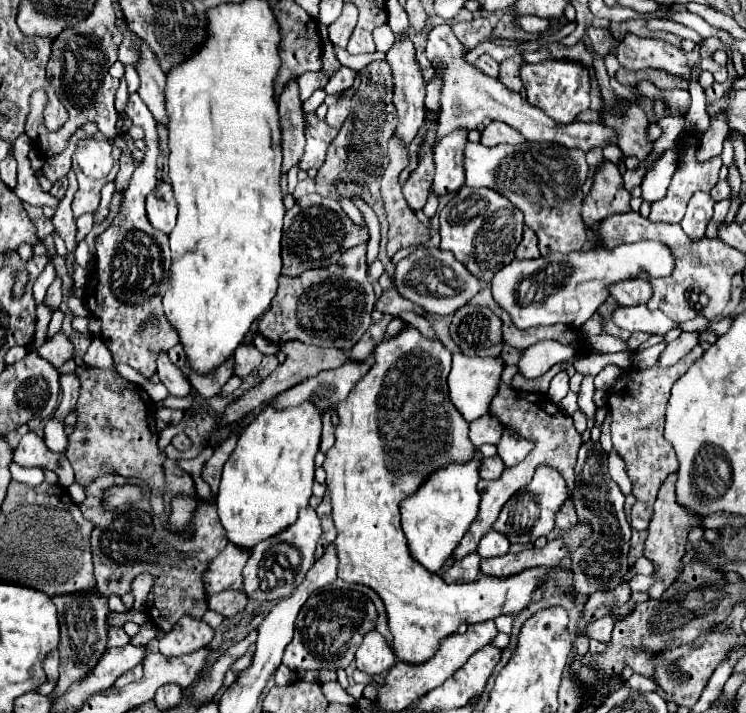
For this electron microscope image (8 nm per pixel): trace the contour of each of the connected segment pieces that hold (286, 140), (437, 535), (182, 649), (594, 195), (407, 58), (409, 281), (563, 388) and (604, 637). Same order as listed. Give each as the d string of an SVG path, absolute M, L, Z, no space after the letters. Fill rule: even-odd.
M291 79L279 95L279 113L283 125L283 173L287 173L299 163L305 149L303 101L299 97L297 79Z
M479 451L465 463L451 461L447 467L441 467L431 473L415 493L407 495L401 501L401 527L409 541L407 545L411 549L411 555L431 573L439 573L445 559L451 557L453 549L459 545L465 531L477 517L481 501L477 491L477 483L481 481L481 461L483 457Z
M183 615L179 623L175 623L173 629L165 633L165 637L159 641L159 651L167 657L193 653L205 647L213 639L213 635L215 635L213 627L207 625L203 619Z
M603 161L599 171L593 177L593 187L583 199L583 219L587 227L597 227L599 221L611 213L629 211L631 193L623 187L623 177L619 165Z
M403 33L395 39L395 45L387 51L385 59L389 61L391 69L393 69L393 81L395 81L395 97L393 97L393 103L397 107L397 117L399 117L399 123L397 123L397 129L395 129L395 135L399 137L405 137L403 141L413 141L413 137L417 135L421 123L423 123L423 117L425 117L425 81L423 81L423 67L421 63L417 61L417 51L415 51L415 45L411 41L411 35L409 33Z
M417 247L411 255L407 255L397 263L395 283L397 291L405 299L413 301L415 305L423 307L429 313L439 313L439 315L449 315L459 307L463 307L483 285L459 261L455 261L451 253L429 247Z
M561 371L561 373L557 373L557 375L553 377L547 395L551 397L551 401L559 403L559 401L567 395L567 391L569 391L569 375L567 375L565 371Z
M603 617L603 619L591 621L587 625L587 635L591 639L597 639L597 641L607 643L611 639L611 629L613 629L613 619L611 617Z

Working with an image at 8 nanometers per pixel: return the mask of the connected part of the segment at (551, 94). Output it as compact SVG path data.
M547 61L547 63L523 63L521 67L523 85L527 85L527 101L539 107L547 117L561 125L569 125L575 117L589 109L589 71L585 65L575 61Z

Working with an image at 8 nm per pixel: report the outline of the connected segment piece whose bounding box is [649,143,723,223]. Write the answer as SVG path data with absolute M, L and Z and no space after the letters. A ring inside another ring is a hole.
M687 145L683 161L677 165L677 171L671 179L667 195L651 205L651 221L667 221L667 223L681 223L685 215L685 207L695 191L711 191L713 185L719 181L721 169L721 155L709 161L697 161L697 145Z

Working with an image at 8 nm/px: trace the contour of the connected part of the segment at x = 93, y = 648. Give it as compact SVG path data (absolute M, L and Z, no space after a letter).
M75 593L75 595L67 595L67 597L53 597L53 603L59 611L59 623L61 623L61 641L59 641L59 655L61 655L61 665L59 665L59 681L57 687L53 691L53 697L61 697L63 693L67 693L67 689L85 679L87 675L91 675L91 671L95 669L95 665L101 661L101 657L107 651L107 615L109 615L109 607L107 607L107 599L101 597L99 593Z

